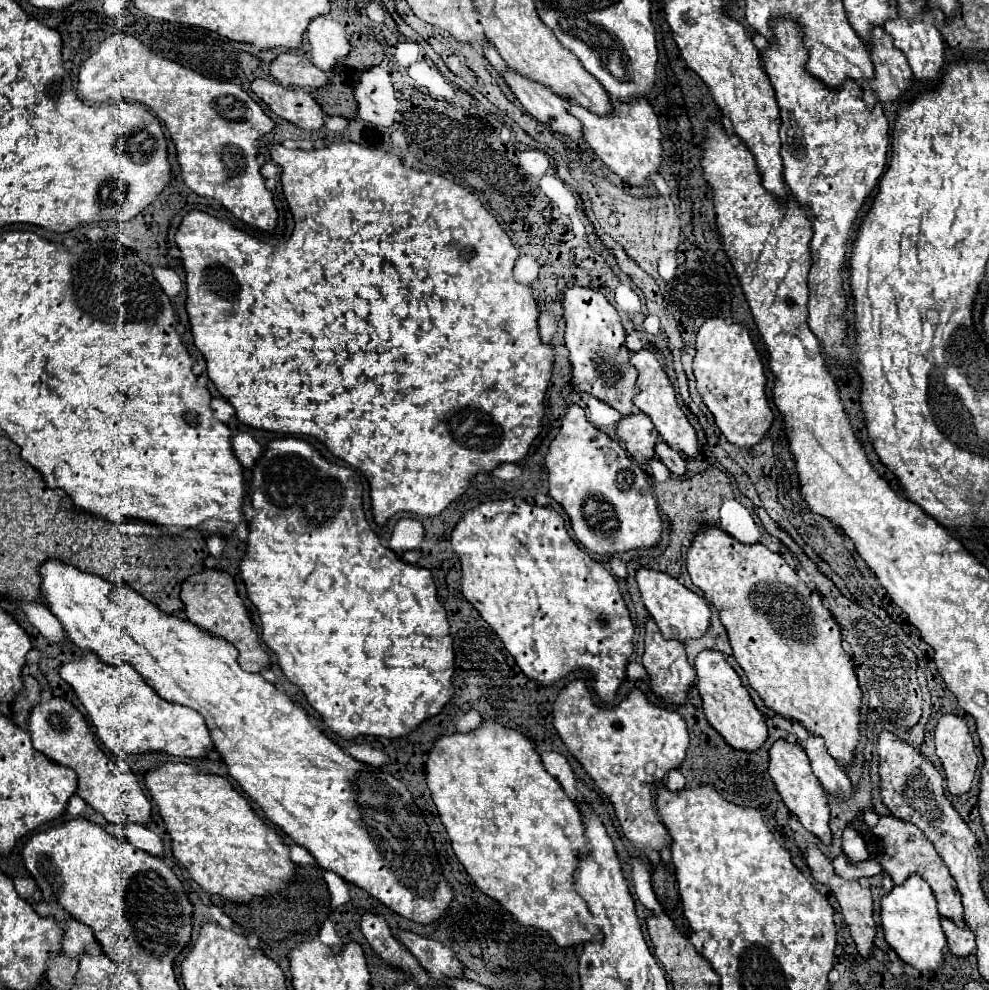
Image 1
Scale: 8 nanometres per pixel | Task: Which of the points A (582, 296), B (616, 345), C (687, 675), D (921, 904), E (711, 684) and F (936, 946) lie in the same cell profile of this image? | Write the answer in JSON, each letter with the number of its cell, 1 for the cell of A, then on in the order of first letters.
{"A":1,"B":1,"C":2,"D":3,"E":4,"F":3}

